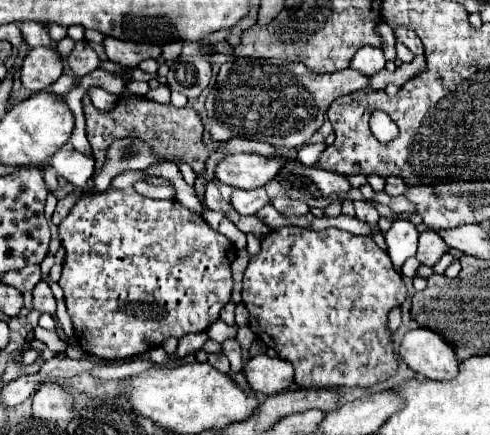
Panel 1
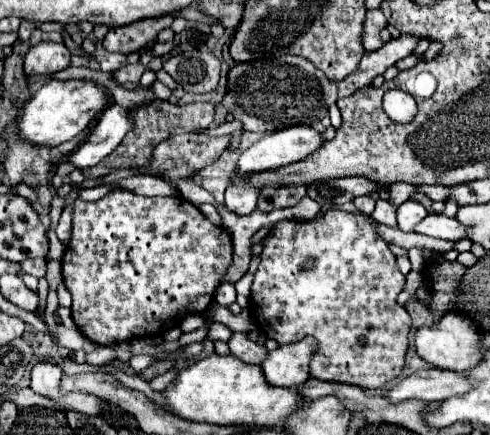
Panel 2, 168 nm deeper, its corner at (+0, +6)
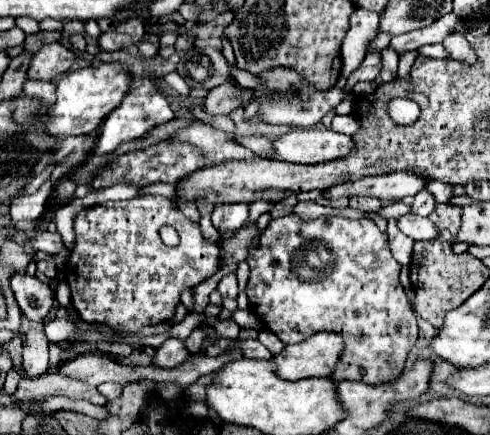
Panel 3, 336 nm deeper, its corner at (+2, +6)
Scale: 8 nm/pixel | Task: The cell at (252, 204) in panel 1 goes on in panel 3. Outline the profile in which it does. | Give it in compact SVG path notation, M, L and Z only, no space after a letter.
M217 204L211 220L217 230L239 230L249 218L249 204Z

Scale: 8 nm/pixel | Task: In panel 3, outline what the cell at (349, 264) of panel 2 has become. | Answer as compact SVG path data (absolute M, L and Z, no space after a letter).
M295 214L275 218L259 236L259 246L249 252L247 262L251 266L251 278L245 290L249 296L249 308L283 344L297 344L321 330L335 332L343 338L343 352L329 376L335 384L353 380L377 386L399 378L407 354L417 342L417 318L399 282L401 266L389 250L387 234L379 232L373 220L321 216L303 222Z

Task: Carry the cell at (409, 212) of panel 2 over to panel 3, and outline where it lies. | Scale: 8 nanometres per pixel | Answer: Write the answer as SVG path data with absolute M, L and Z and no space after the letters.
M421 190L419 194L413 196L413 204L411 204L411 212L417 214L417 216L429 216L435 208L435 200L433 196L427 192L427 190Z

